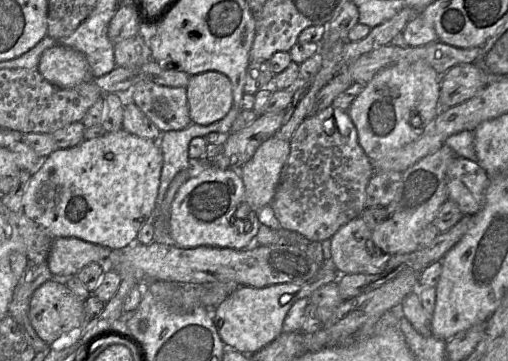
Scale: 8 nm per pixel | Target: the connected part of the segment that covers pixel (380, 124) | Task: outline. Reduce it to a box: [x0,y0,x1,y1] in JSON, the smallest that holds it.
[348,61,443,160]

